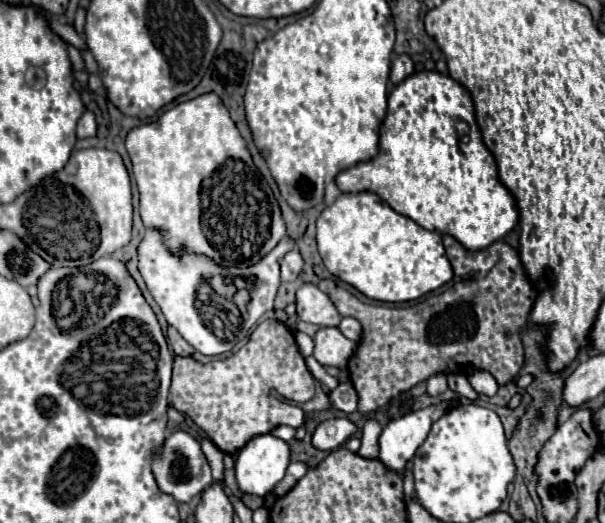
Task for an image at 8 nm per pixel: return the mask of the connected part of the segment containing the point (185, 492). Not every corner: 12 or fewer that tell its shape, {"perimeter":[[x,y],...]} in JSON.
{"perimeter":[[168,434],[152,470],[160,490],[190,502],[212,484],[200,442]]}

